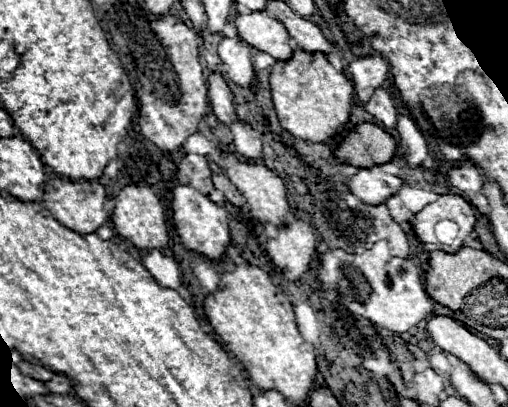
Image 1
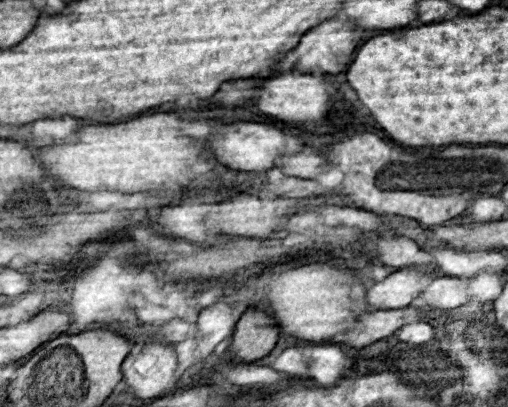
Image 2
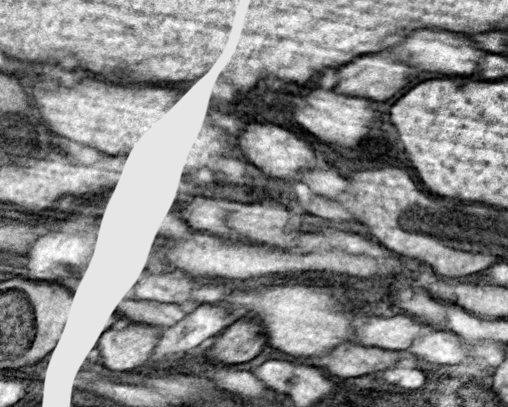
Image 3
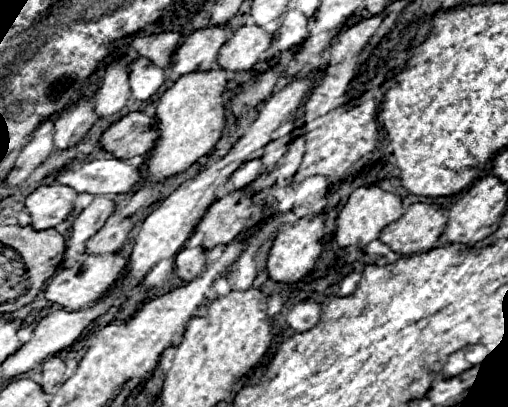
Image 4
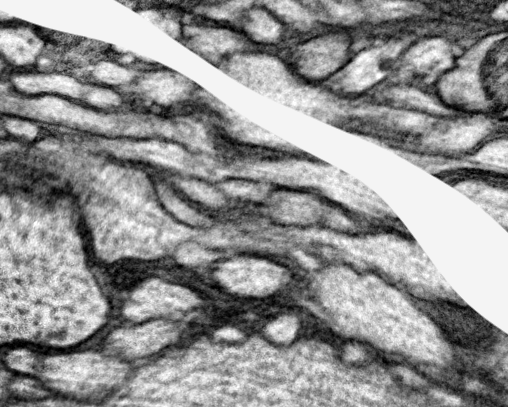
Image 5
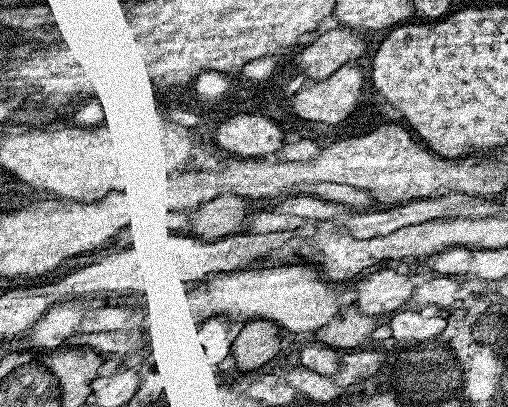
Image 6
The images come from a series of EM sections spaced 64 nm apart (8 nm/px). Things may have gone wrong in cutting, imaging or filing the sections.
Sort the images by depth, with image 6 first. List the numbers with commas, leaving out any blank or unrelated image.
6, 5, 4, 3, 2, 1

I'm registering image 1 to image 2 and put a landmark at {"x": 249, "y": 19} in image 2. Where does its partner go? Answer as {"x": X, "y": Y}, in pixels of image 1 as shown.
{"x": 90, "y": 288}

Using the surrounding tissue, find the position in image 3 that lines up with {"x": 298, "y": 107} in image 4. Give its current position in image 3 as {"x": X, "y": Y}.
{"x": 379, "y": 252}

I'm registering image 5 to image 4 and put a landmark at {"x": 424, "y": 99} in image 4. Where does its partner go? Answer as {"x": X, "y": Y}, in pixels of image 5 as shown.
{"x": 37, "y": 258}

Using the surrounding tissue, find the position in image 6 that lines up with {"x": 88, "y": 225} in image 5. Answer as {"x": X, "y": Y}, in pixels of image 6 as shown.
{"x": 418, "y": 146}

